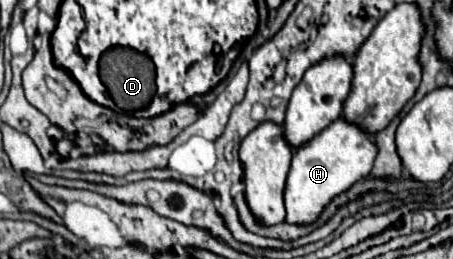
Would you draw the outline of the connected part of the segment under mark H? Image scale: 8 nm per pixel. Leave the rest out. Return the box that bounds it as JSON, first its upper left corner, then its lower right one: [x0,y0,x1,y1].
[284,118,374,226]

